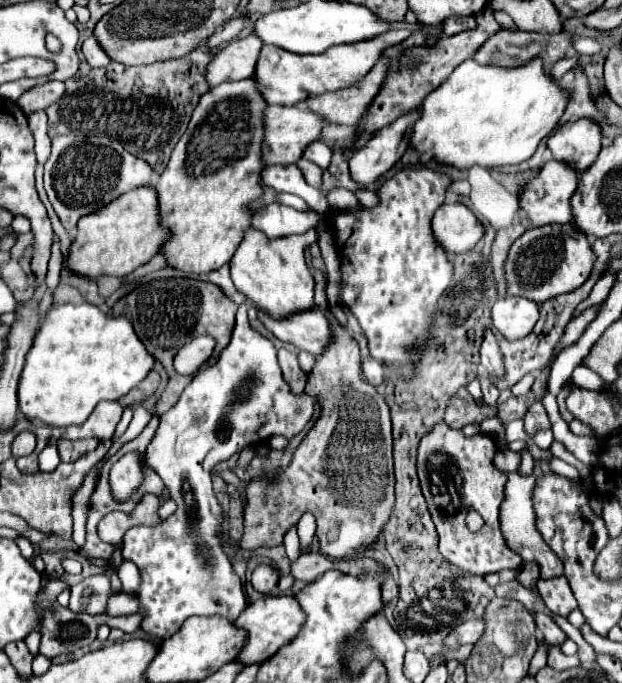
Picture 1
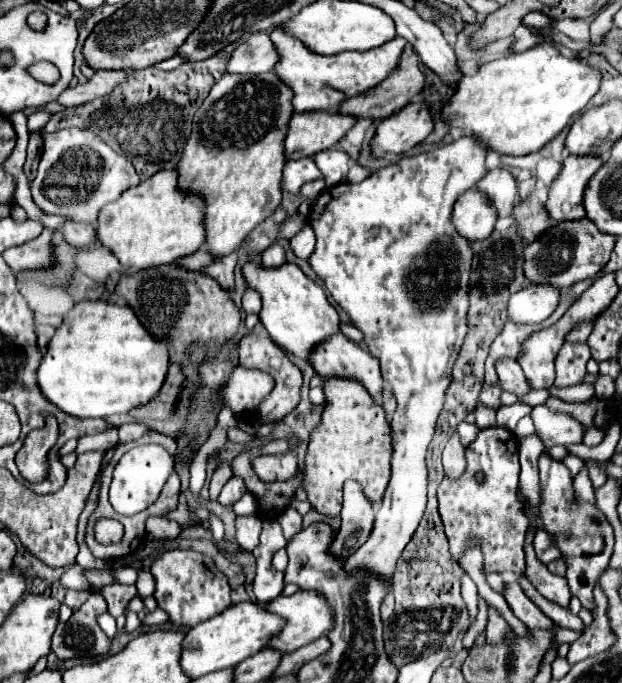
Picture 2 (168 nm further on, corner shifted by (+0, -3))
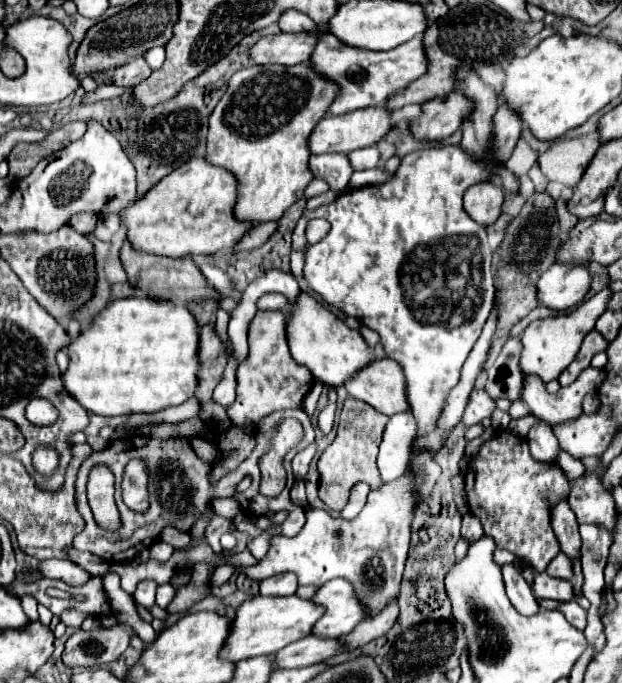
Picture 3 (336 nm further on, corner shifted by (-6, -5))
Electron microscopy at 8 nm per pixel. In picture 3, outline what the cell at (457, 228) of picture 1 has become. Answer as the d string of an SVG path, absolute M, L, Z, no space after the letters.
M480 182L470 186L464 194L464 210L468 216L478 222L480 226L490 226L502 214L504 202L504 188L494 182Z

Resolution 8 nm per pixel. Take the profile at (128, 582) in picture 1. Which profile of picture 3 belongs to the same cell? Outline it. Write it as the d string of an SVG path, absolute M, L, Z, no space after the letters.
M168 584L158 586L158 592L156 592L156 604L158 604L160 608L166 608L168 602L172 602L174 594L176 594L176 590L172 590L172 586L168 586Z

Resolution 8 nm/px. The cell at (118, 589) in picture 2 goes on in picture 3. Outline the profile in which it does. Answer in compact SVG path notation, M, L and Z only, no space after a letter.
M142 580L136 586L136 592L132 594L132 598L138 606L150 608L154 604L154 594L156 594L156 582L154 580Z

